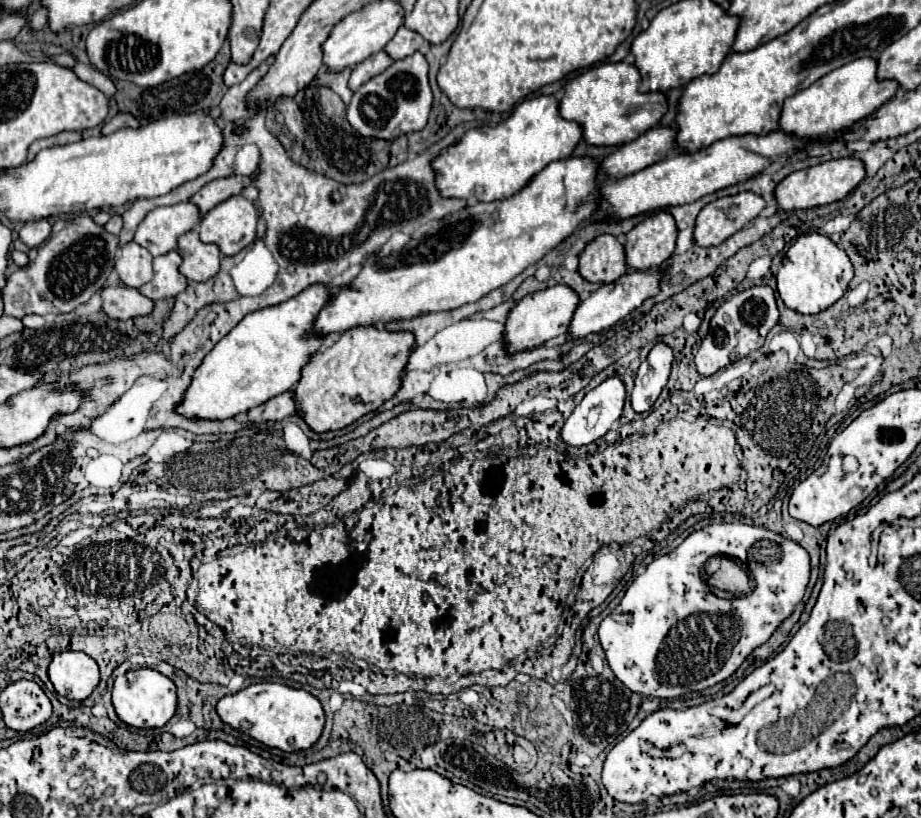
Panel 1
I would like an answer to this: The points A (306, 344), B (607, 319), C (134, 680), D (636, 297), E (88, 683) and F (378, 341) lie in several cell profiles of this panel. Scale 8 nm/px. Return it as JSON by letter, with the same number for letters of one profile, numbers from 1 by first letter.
{"A":1,"B":2,"C":3,"D":2,"E":4,"F":5}

